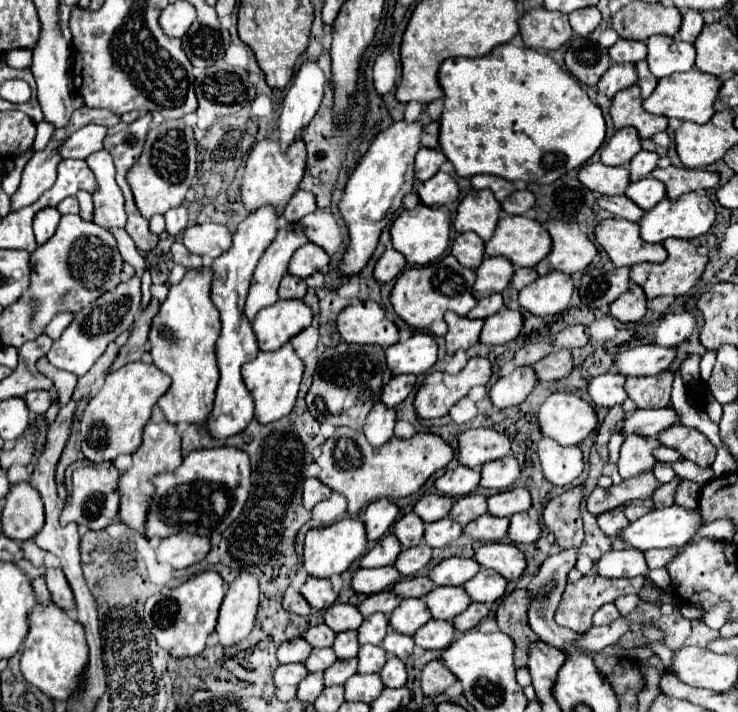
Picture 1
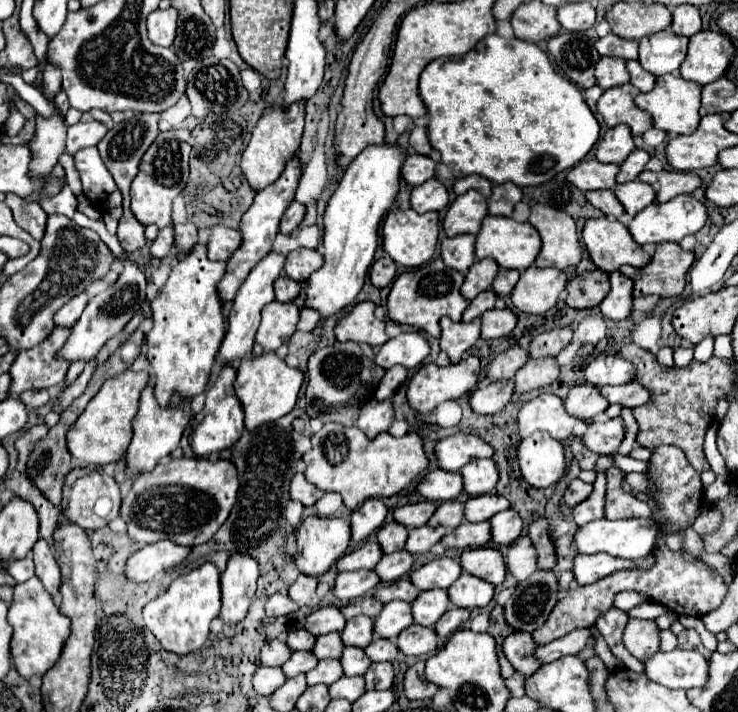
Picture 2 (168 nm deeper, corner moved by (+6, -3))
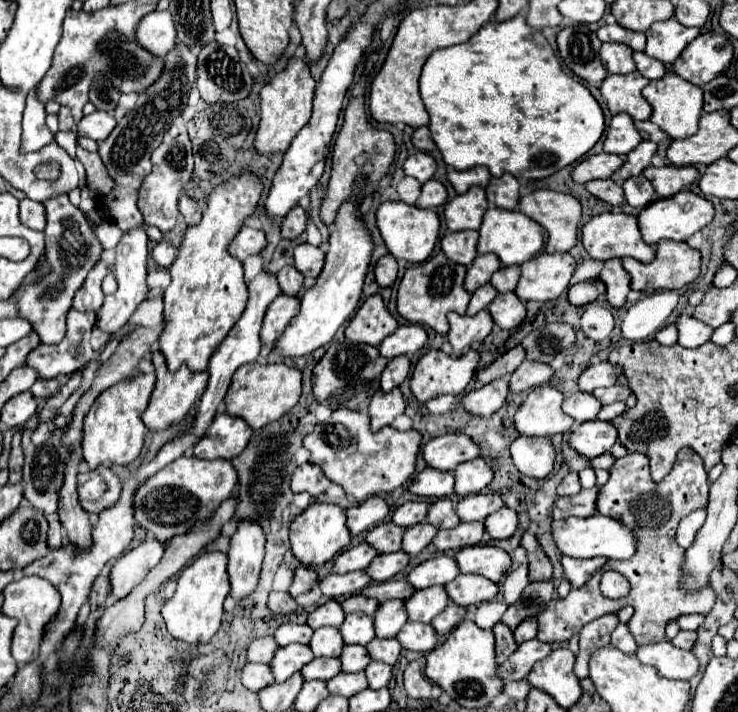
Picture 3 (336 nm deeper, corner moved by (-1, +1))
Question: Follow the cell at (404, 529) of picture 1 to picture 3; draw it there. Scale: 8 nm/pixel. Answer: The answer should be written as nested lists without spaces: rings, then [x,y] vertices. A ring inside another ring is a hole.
[[[385,522],[385,524],[375,526],[375,528],[367,534],[365,542],[367,542],[369,546],[373,546],[379,554],[383,554],[383,552],[397,552],[397,550],[401,550],[403,530],[405,530],[405,528],[399,528],[399,526],[395,526],[393,522]]]

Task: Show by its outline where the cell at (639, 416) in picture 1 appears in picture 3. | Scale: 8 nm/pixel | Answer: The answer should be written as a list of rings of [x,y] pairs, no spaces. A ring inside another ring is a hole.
[[[599,420],[583,422],[583,424],[579,424],[579,428],[573,426],[569,440],[567,440],[567,444],[579,456],[583,456],[587,460],[609,452],[609,448],[615,442],[617,442],[617,430],[613,430],[613,426],[609,422],[599,422]]]

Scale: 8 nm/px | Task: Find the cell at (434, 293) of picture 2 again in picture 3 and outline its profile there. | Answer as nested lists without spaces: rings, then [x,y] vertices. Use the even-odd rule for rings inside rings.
[[[437,252],[429,260],[407,268],[407,272],[405,272],[405,276],[399,284],[399,290],[397,290],[397,310],[399,310],[399,314],[413,324],[429,326],[439,334],[447,334],[449,332],[447,312],[453,310],[457,314],[465,314],[469,298],[471,298],[471,294],[463,288],[465,272],[467,272],[465,266],[449,262],[443,252]]]

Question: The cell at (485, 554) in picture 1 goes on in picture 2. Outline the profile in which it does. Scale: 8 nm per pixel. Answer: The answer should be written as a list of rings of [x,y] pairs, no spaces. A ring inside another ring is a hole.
[[[472,548],[460,556],[460,566],[490,584],[502,584],[506,578],[506,562],[496,548]]]

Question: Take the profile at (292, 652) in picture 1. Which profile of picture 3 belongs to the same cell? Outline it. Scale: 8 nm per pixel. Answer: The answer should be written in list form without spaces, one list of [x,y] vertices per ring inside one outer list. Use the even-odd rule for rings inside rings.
[[[273,636],[255,638],[247,646],[247,662],[265,662],[265,664],[269,664],[269,658],[273,658],[277,648],[279,646],[273,642]]]

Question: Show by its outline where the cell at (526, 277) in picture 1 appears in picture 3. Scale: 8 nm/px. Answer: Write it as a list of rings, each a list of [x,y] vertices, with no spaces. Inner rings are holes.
[[[501,266],[501,268],[491,276],[489,282],[491,282],[499,292],[509,292],[509,290],[515,290],[519,276],[521,276],[521,268],[519,268],[519,266]]]

